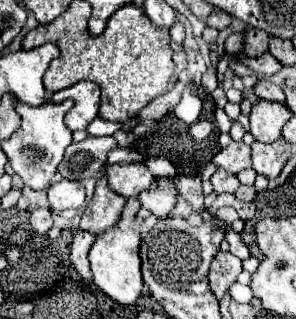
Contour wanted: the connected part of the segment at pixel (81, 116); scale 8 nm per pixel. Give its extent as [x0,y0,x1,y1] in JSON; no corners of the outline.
[52,82,100,130]

